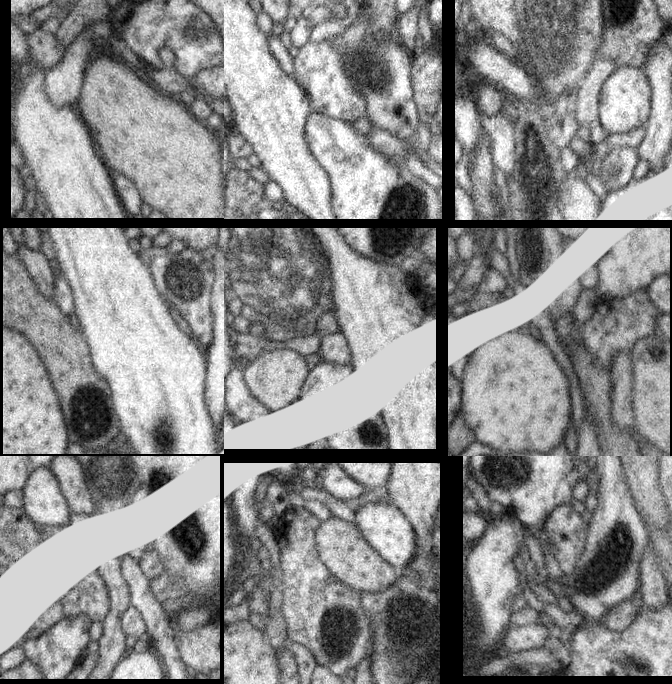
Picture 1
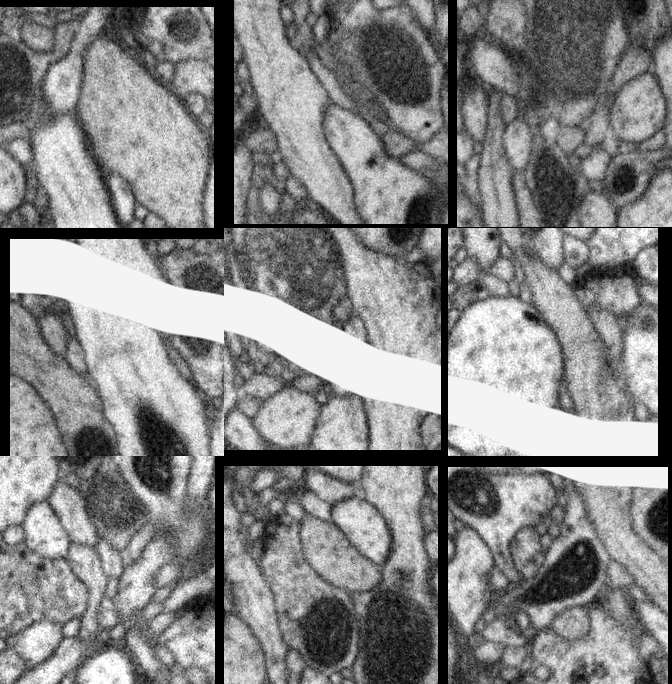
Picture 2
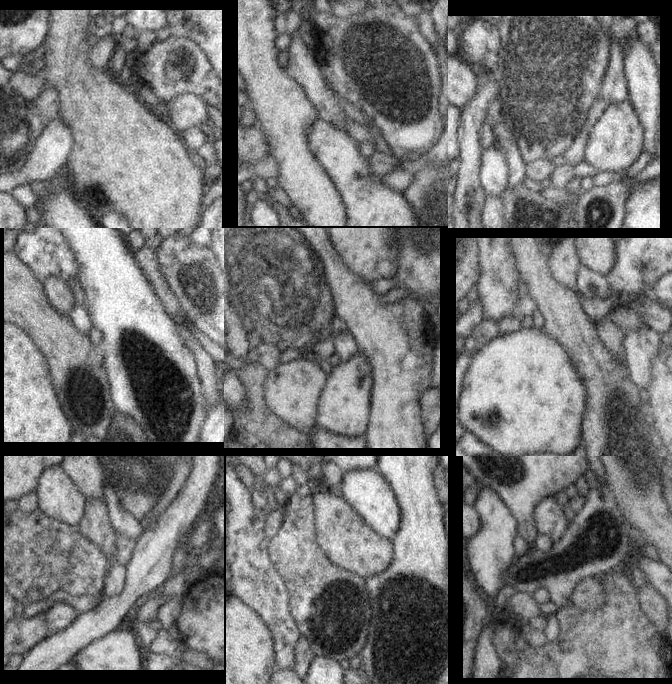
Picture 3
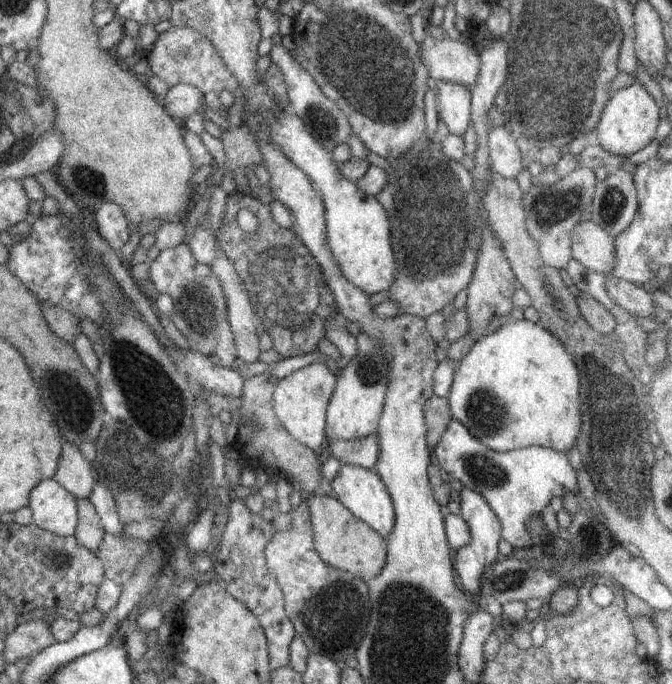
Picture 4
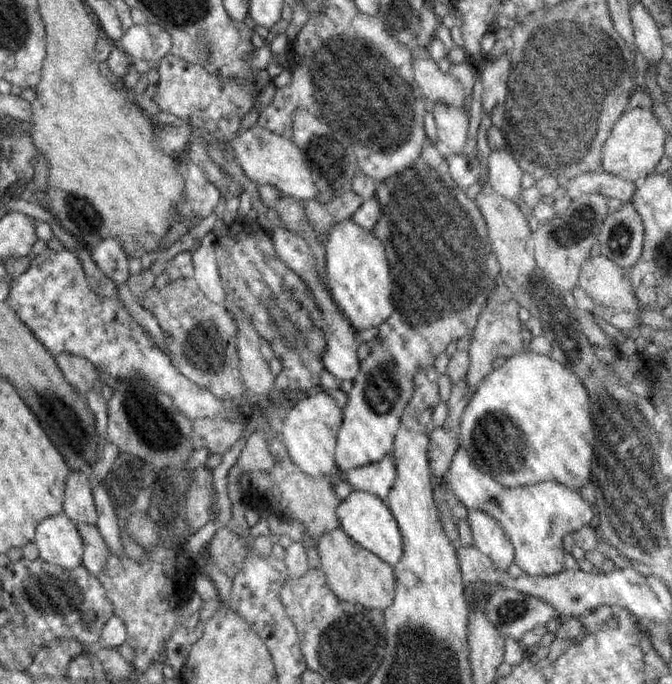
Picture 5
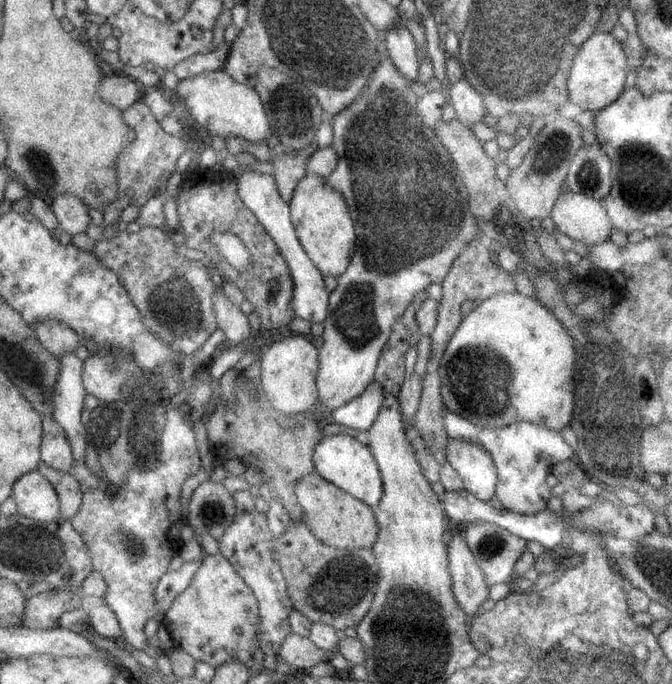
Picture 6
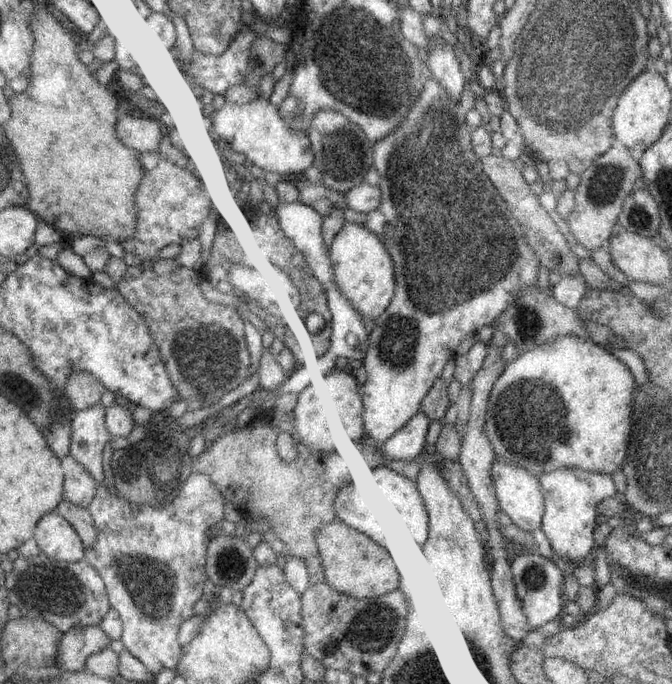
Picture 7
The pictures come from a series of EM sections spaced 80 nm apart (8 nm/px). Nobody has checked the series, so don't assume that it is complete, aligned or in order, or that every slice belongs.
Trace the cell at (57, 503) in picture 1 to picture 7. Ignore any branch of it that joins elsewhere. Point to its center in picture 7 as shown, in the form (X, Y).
(57, 539)

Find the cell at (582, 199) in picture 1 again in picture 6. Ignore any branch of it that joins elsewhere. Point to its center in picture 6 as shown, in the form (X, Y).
(574, 216)

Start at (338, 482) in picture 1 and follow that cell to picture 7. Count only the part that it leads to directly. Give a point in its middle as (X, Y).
(407, 444)

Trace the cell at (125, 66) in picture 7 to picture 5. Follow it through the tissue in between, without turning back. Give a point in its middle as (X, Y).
(141, 42)

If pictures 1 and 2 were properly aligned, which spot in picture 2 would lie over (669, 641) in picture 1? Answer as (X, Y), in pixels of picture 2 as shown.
(628, 643)

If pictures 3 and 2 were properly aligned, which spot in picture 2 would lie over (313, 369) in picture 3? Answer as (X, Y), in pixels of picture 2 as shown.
(308, 397)

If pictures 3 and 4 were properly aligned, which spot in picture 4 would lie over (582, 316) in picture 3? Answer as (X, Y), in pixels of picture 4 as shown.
(574, 307)

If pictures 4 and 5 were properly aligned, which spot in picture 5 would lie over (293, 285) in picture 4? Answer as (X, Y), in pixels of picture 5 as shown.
(299, 317)

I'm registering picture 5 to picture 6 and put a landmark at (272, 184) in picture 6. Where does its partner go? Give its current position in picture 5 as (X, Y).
(306, 239)

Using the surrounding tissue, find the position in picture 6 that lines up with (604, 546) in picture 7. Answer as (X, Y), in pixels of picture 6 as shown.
(556, 511)

